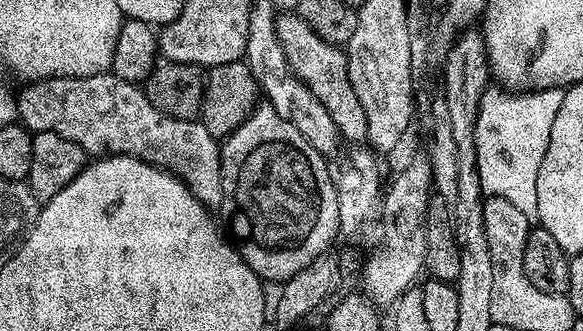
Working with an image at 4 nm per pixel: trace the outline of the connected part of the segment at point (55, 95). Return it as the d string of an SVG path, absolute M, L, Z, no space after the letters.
M105 73L102 75L62 75L37 78L37 83L24 87L16 95L16 114L19 122L29 131L53 131L58 137L67 137L82 145L89 156L133 155L156 167L163 167L178 176L198 197L198 201L209 209L219 208L222 201L222 169L220 168L220 143L195 119L175 119L163 115L146 97L143 86L122 81L122 77Z

